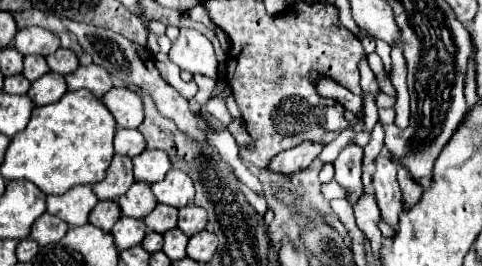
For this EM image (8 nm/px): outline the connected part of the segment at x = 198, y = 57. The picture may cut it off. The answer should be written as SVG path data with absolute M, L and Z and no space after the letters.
M180 29L180 37L170 49L168 55L180 69L190 73L200 73L210 79L216 79L216 55L212 43L194 29Z

